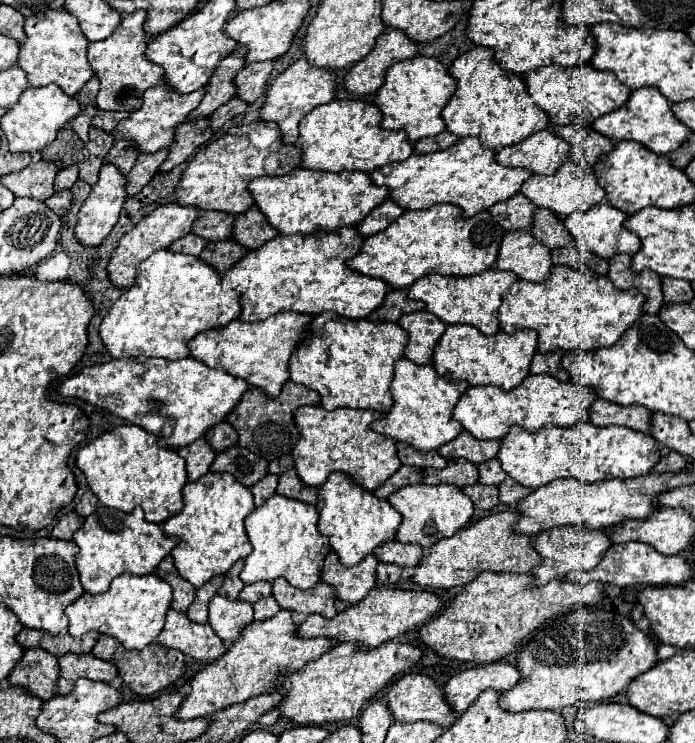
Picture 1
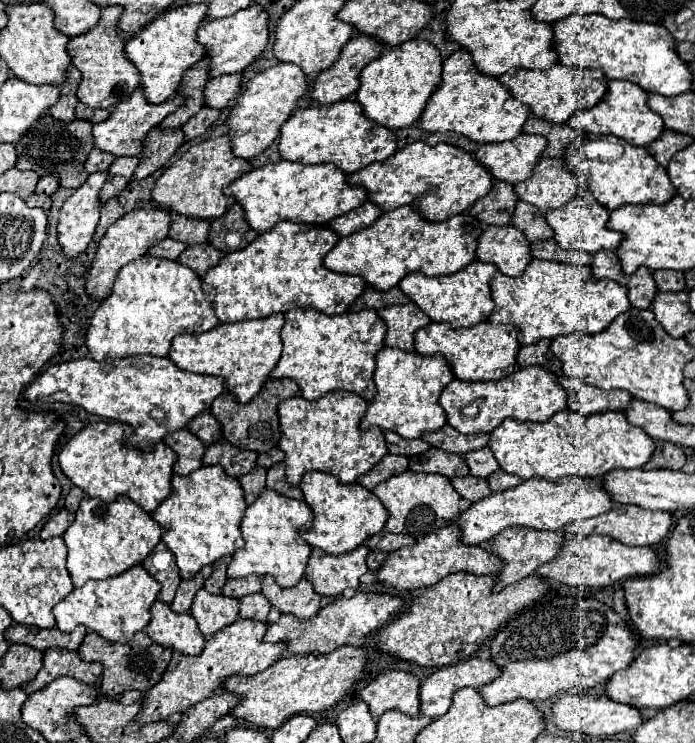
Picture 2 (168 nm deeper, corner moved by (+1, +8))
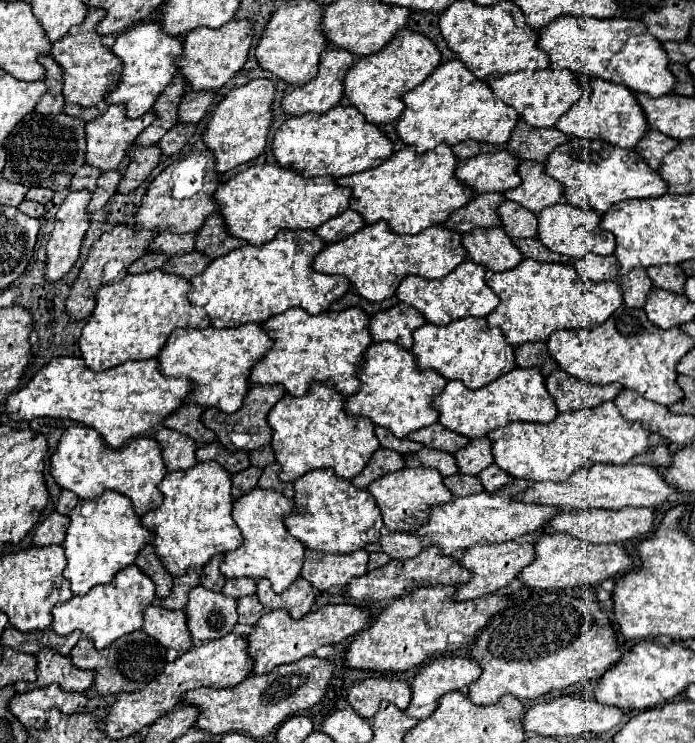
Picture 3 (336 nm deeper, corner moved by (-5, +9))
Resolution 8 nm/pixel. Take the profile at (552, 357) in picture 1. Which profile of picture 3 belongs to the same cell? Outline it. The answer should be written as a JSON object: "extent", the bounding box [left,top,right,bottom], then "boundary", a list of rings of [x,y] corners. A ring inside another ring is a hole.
{"extent":[515,343,557,377],"boundary":[[[523,343],[515,347],[515,363],[517,367],[537,367],[543,377],[557,369],[557,363],[549,357],[545,343]]]}

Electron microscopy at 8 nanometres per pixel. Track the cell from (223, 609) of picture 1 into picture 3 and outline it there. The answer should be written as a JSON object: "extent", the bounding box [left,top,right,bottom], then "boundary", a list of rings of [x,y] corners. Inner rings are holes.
{"extent":[185,587,237,643],"boundary":[[[193,587],[185,607],[187,627],[193,643],[221,639],[231,633],[237,623],[237,603],[223,593],[209,591],[205,587]]]}

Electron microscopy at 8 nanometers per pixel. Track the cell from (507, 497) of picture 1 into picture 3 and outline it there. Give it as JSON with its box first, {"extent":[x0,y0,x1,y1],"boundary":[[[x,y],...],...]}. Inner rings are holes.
{"extent":[479,465,513,493],"boundary":[[[489,465],[485,471],[481,471],[479,475],[479,481],[483,483],[483,487],[491,493],[503,485],[507,485],[509,481],[513,481],[505,471],[501,471],[497,465]]]}

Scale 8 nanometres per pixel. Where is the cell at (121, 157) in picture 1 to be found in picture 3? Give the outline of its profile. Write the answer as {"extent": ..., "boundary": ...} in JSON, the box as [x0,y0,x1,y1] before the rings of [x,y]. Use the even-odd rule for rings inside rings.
{"extent":[69,165,97,191],"boundary":[[[89,165],[77,169],[77,173],[73,173],[73,179],[69,183],[69,191],[81,191],[81,189],[87,189],[87,191],[93,191],[95,183],[97,183],[97,169],[89,169]]]}

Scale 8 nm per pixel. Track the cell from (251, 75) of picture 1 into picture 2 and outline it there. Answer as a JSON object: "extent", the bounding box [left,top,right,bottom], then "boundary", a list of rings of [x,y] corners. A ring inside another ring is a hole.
{"extent":[205,72,243,110],"boundary":[[[241,72],[221,74],[211,78],[205,86],[205,106],[219,108],[219,110],[227,108],[227,104],[239,96],[241,80],[243,80]]]}

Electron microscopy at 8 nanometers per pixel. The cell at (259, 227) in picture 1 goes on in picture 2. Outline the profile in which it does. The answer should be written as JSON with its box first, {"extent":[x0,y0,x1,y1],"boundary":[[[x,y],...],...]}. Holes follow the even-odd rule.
{"extent":[207,204,259,252],"boundary":[[[233,204],[221,218],[213,220],[207,240],[223,252],[233,252],[245,248],[257,236],[259,232],[253,230],[245,220],[243,208],[239,204]]]}

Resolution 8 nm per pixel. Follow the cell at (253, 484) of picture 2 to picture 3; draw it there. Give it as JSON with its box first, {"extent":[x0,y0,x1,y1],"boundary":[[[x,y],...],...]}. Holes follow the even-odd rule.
{"extent":[231,467,261,499],"boundary":[[[249,467],[249,469],[245,469],[243,473],[231,475],[231,481],[233,481],[231,495],[237,499],[237,497],[241,497],[243,493],[249,493],[251,489],[255,489],[259,475],[261,475],[261,469],[259,469],[259,467]]]}

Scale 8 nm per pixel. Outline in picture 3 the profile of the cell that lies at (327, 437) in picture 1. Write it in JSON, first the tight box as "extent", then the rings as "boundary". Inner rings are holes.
{"extent":[267,383,379,481],"boundary":[[[311,383],[305,395],[285,395],[269,411],[267,423],[273,429],[271,449],[281,465],[279,479],[295,481],[313,469],[331,467],[337,477],[353,479],[367,465],[369,457],[379,449],[373,435],[373,423],[367,417],[349,417],[343,409],[345,397],[327,385]]]}

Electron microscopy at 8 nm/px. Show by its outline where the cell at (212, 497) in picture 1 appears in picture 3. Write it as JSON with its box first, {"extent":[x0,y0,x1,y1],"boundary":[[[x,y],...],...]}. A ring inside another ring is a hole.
{"extent":[141,461,243,577],"boundary":[[[209,461],[197,463],[185,471],[167,473],[159,483],[159,491],[163,493],[163,503],[145,513],[141,523],[153,533],[151,545],[157,551],[155,555],[173,577],[177,573],[185,573],[187,567],[203,567],[209,557],[233,551],[241,545],[243,537],[231,517],[231,475],[225,473],[221,465]]]}

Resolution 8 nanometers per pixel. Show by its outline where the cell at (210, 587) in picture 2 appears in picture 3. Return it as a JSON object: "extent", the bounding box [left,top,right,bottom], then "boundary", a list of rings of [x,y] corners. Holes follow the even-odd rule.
{"extent":[201,555,225,591],"boundary":[[[215,555],[209,559],[209,563],[203,567],[203,573],[201,573],[201,585],[209,591],[221,591],[223,585],[225,585],[225,577],[221,575],[219,571],[219,565],[221,565],[221,557],[223,555]]]}

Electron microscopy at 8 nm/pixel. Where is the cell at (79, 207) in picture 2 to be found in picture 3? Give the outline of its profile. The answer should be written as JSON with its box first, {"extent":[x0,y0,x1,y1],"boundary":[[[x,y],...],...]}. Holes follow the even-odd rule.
{"extent":[45,193,91,281],"boundary":[[[69,193],[55,215],[55,229],[47,243],[45,281],[59,281],[77,261],[79,249],[89,229],[89,215],[85,213],[91,193]]]}

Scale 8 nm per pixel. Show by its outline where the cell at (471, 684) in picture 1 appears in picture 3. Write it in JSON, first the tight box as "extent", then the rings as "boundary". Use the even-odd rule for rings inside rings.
{"extent":[405,655,479,719],"boundary":[[[441,655],[441,657],[435,657],[431,661],[427,661],[419,673],[413,677],[413,683],[411,683],[411,703],[409,707],[405,709],[405,713],[409,717],[415,717],[415,719],[425,719],[433,713],[433,709],[437,707],[437,701],[439,697],[443,697],[445,693],[449,691],[455,691],[455,689],[463,689],[469,685],[469,681],[475,681],[479,677],[479,669],[477,669],[477,663],[469,657],[451,657],[451,655]]]}

